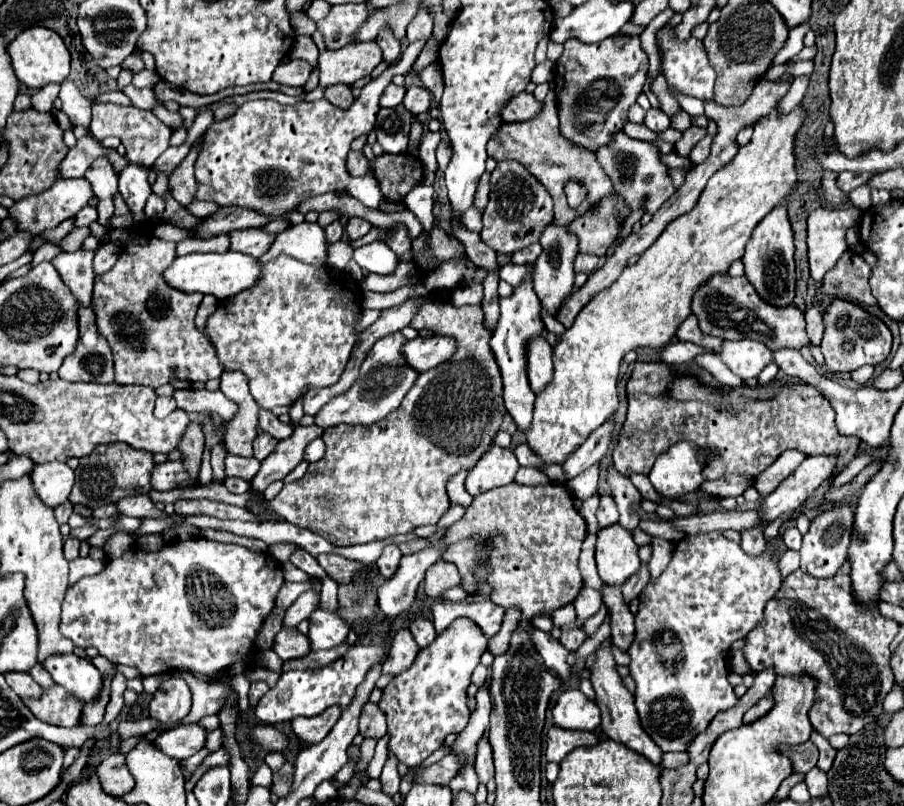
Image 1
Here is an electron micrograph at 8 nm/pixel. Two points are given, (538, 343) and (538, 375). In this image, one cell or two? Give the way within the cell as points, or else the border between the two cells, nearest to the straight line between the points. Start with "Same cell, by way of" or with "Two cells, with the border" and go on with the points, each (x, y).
Same cell, by way of (535, 359)

